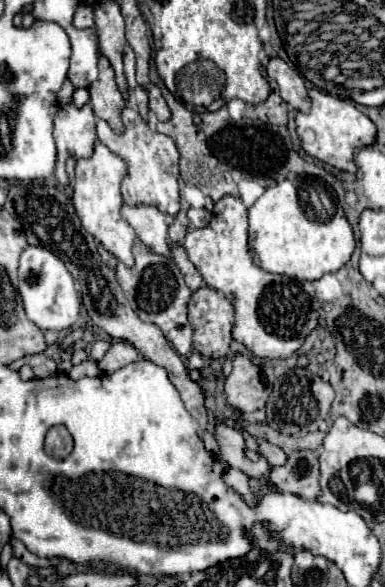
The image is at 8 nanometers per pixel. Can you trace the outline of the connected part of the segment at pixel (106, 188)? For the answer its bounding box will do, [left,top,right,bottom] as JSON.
[73,142,137,266]

